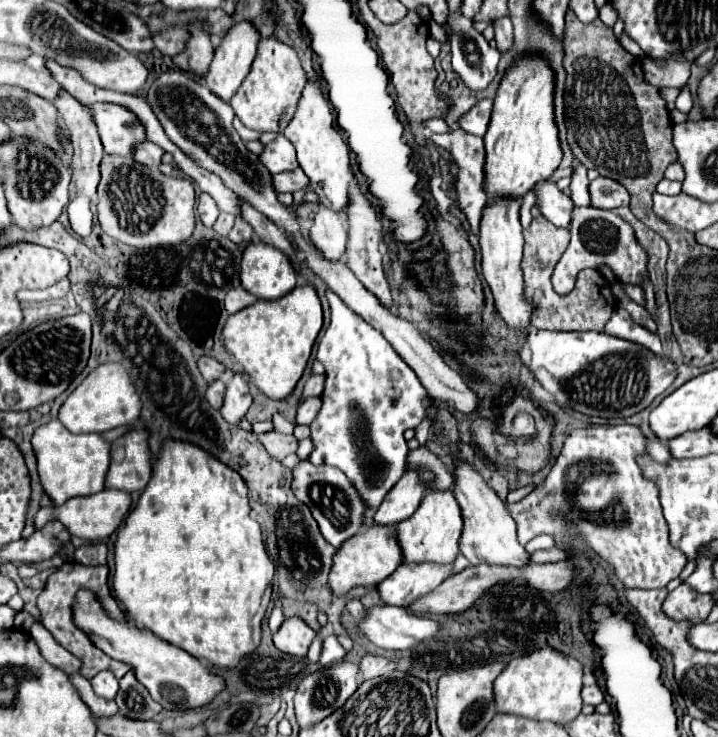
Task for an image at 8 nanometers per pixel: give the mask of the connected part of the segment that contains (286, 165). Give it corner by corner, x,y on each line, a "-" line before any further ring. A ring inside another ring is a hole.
278,135
272,143
264,145
264,151
258,155
258,159
272,175
282,171
292,171
298,167
296,151
292,149
292,143
284,135

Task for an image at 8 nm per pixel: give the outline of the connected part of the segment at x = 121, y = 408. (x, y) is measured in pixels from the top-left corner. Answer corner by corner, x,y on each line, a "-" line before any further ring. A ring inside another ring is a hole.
100,363
90,375
68,395
60,407
60,421
70,433
104,433
122,425
132,425
140,417
140,397
120,363

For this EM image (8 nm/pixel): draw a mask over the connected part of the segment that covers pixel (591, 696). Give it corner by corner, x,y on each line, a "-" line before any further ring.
590,685
590,687
584,687
582,689
582,699
584,699
584,703
596,707
598,703
604,701
604,695
602,695
602,691
600,691
598,685

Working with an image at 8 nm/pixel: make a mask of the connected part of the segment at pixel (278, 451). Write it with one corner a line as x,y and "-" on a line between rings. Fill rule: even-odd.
270,431
270,433
262,433
258,435
258,441
264,445
264,449
268,451
268,455
272,459
284,459
286,455
294,453
298,447
298,441
294,439
294,435
284,435
278,431

